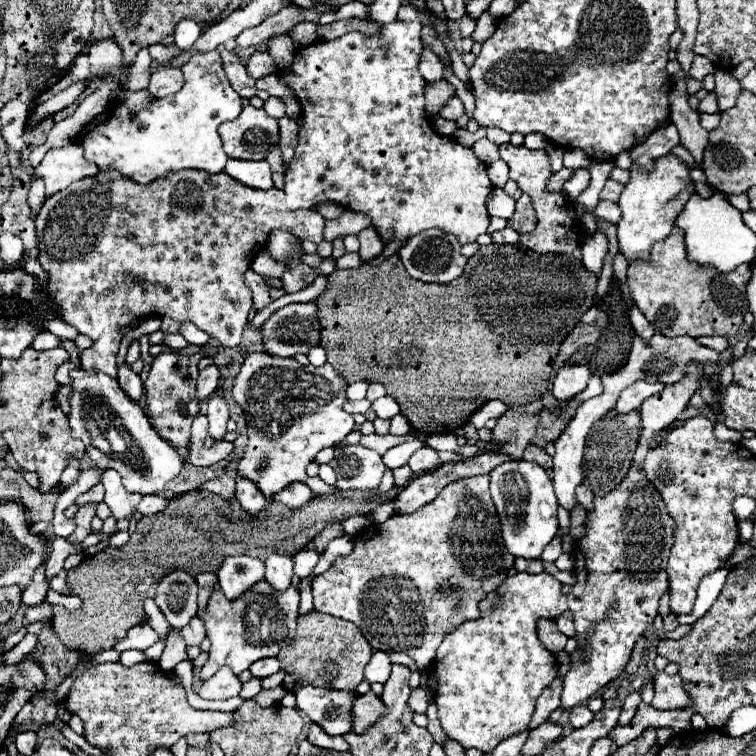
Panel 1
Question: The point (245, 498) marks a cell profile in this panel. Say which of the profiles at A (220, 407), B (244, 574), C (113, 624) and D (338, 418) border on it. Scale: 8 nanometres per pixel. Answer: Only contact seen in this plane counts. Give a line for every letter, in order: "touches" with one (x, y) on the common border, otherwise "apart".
A: apart
B: apart
C: touches (247, 511)
D: touches (255, 485)

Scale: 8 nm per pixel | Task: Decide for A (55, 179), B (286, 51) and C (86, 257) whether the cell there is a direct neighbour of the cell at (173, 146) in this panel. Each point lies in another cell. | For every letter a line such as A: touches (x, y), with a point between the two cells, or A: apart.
A: touches (87, 159)
B: apart
C: touches (161, 175)

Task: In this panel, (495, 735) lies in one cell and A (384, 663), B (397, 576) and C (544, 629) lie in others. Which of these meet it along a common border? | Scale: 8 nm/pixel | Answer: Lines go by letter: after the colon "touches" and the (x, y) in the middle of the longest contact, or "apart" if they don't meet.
A: apart
B: touches (468, 620)
C: touches (539, 638)

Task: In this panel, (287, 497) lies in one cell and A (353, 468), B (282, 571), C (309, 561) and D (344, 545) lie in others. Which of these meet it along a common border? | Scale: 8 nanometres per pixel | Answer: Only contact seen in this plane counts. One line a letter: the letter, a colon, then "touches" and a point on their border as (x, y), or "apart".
A: apart
B: apart
C: apart
D: apart

